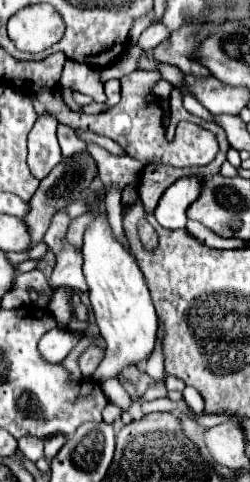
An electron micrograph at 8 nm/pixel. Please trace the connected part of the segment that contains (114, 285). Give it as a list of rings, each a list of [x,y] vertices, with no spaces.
[[[104,215],[96,217],[84,233],[84,277],[90,287],[90,303],[94,309],[96,325],[102,339],[106,341],[106,357],[94,371],[94,379],[102,383],[104,379],[118,377],[124,367],[144,363],[156,343],[158,317],[144,281],[144,275],[136,259],[116,241],[108,219]]]

